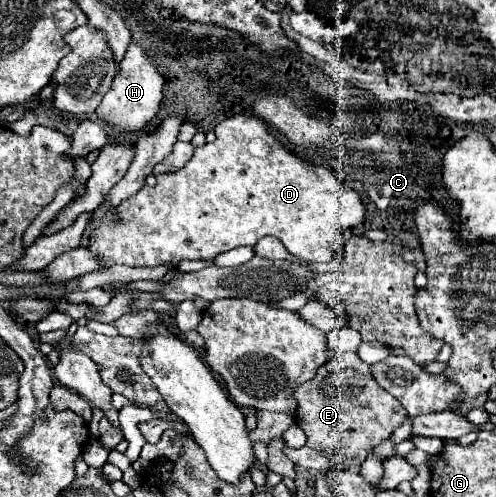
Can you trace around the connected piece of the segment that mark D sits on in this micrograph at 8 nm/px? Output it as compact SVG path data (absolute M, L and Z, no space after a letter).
M233 115L225 121L221 121L217 127L215 127L215 135L217 139L213 143L207 143L203 147L197 147L191 161L175 171L175 173L165 173L165 175L157 175L157 185L155 187L141 187L141 191L137 191L137 195L133 195L131 199L125 199L125 203L121 203L115 213L119 215L119 223L115 225L103 225L99 227L97 231L93 231L91 235L91 245L89 249L99 257L99 263L103 267L111 267L111 265L129 265L129 267L157 267L157 265L163 265L163 263L179 263L183 259L215 259L219 253L225 253L225 251L231 251L235 247L241 247L241 245L249 245L253 247L261 237L265 235L273 235L277 237L291 255L299 257L299 259L305 259L305 261L329 261L333 257L333 251L331 251L331 243L339 239L341 231L345 229L353 229L357 227L361 221L363 221L363 215L365 215L365 207L359 199L359 195L341 185L335 175L327 169L327 167L321 167L321 165L313 165L309 161L303 161L299 159L297 155L293 155L289 149L285 149L271 133L269 133L269 125L263 121L263 119L257 119L253 115Z

